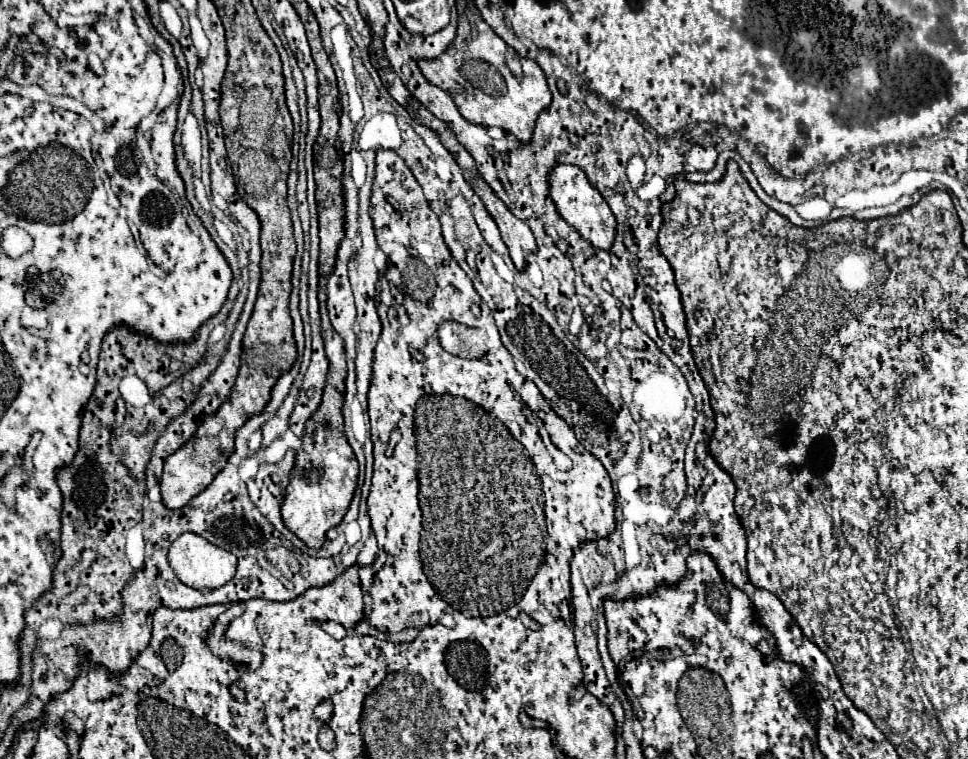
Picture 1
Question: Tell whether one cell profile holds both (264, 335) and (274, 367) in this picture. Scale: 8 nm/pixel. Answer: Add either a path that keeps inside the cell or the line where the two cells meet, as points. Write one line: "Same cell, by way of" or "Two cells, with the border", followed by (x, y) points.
Same cell, by way of (276, 353)

